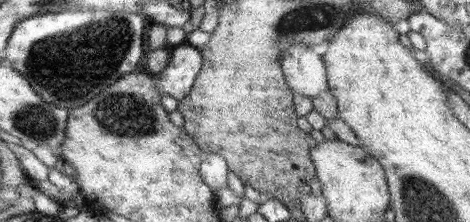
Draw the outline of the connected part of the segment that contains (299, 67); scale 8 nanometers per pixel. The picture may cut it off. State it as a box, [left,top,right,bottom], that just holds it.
[282,43,329,100]

